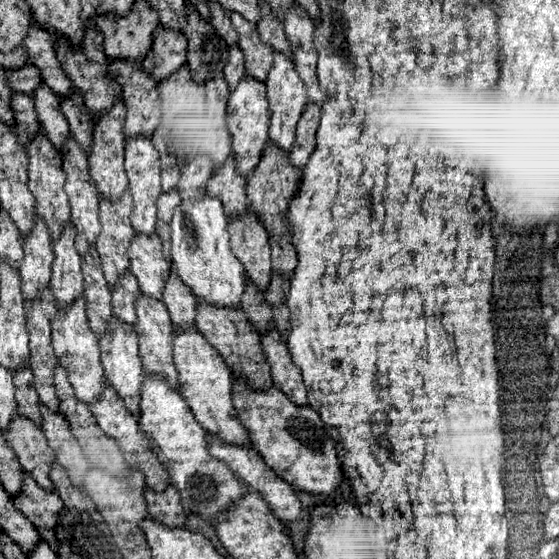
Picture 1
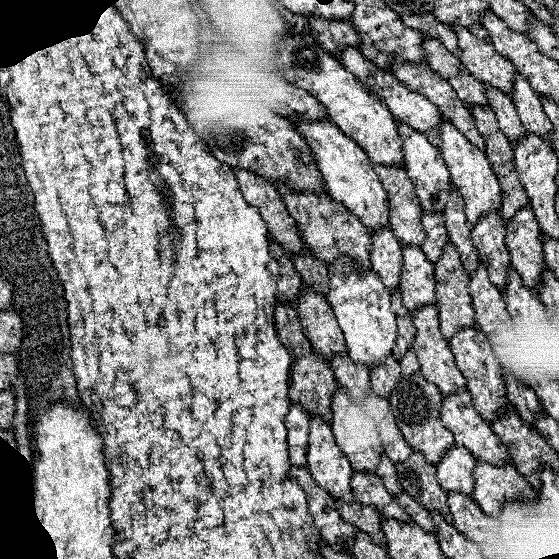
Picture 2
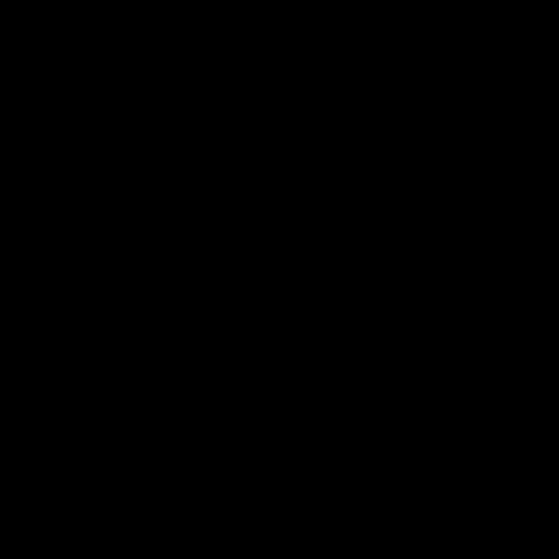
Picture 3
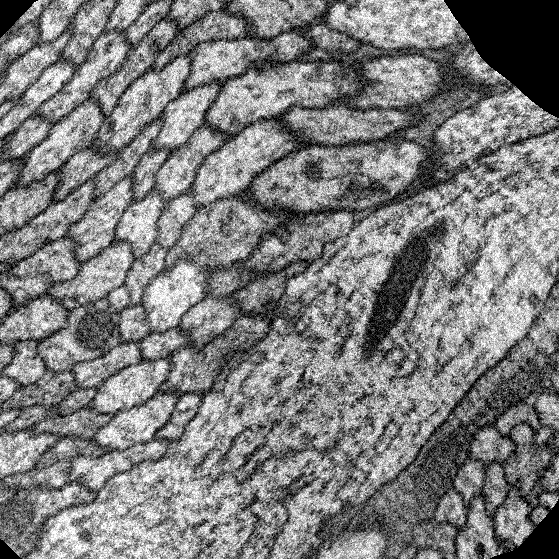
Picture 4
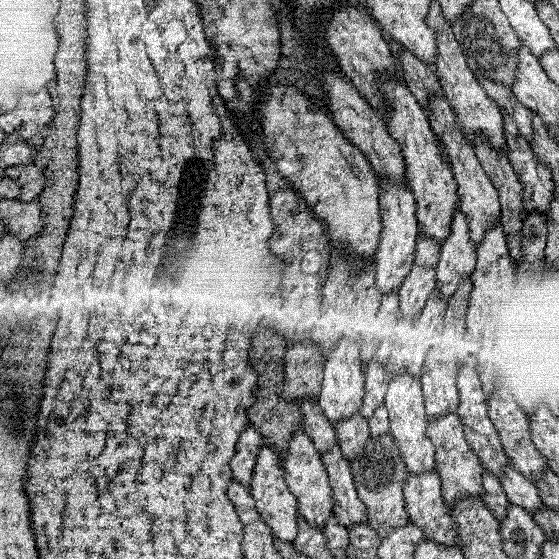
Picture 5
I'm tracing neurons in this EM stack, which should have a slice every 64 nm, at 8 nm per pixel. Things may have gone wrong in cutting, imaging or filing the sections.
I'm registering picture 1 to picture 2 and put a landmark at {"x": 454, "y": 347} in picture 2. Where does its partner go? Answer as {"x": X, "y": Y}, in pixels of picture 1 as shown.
{"x": 123, "y": 175}

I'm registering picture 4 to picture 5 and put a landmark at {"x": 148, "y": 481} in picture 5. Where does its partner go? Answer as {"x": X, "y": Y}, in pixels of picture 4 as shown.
{"x": 206, "y": 510}

